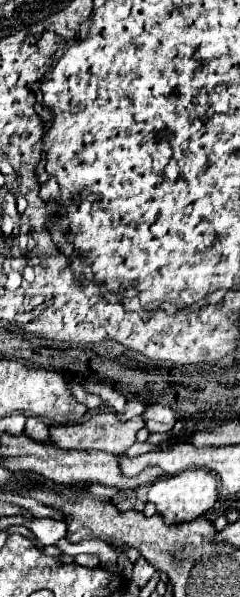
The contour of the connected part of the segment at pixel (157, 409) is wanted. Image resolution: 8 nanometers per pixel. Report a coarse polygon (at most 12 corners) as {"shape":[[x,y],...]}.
{"shape":[[159,403],[147,405],[141,417],[151,433],[167,433],[175,413]]}

